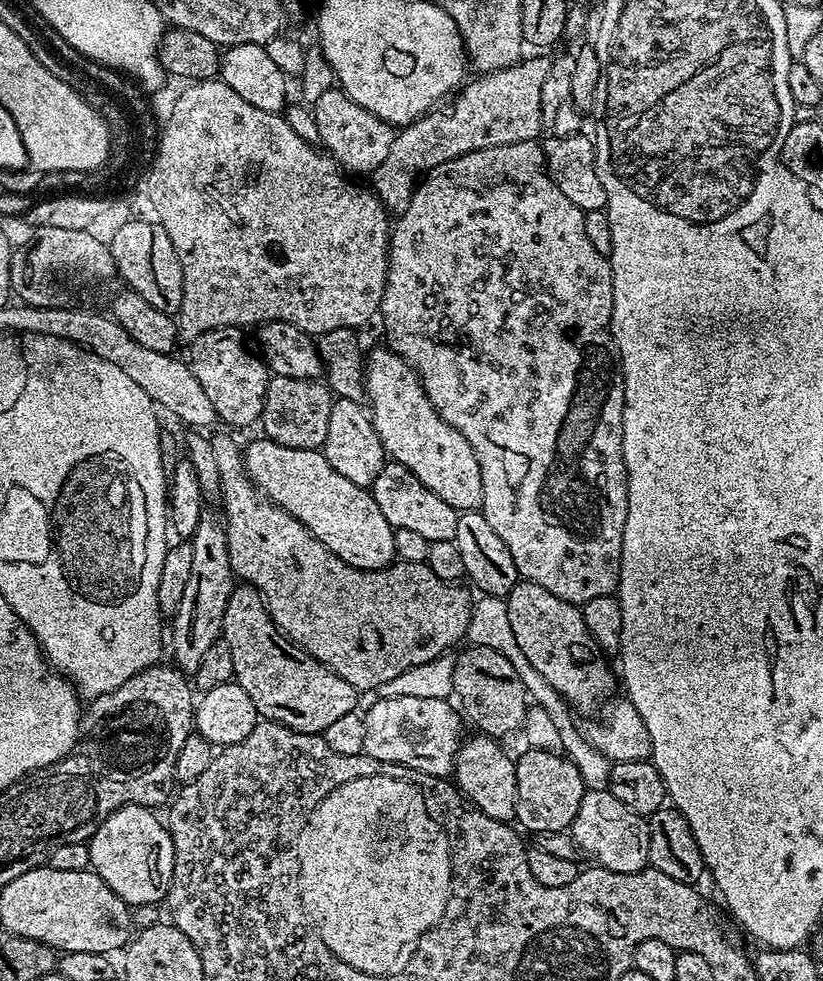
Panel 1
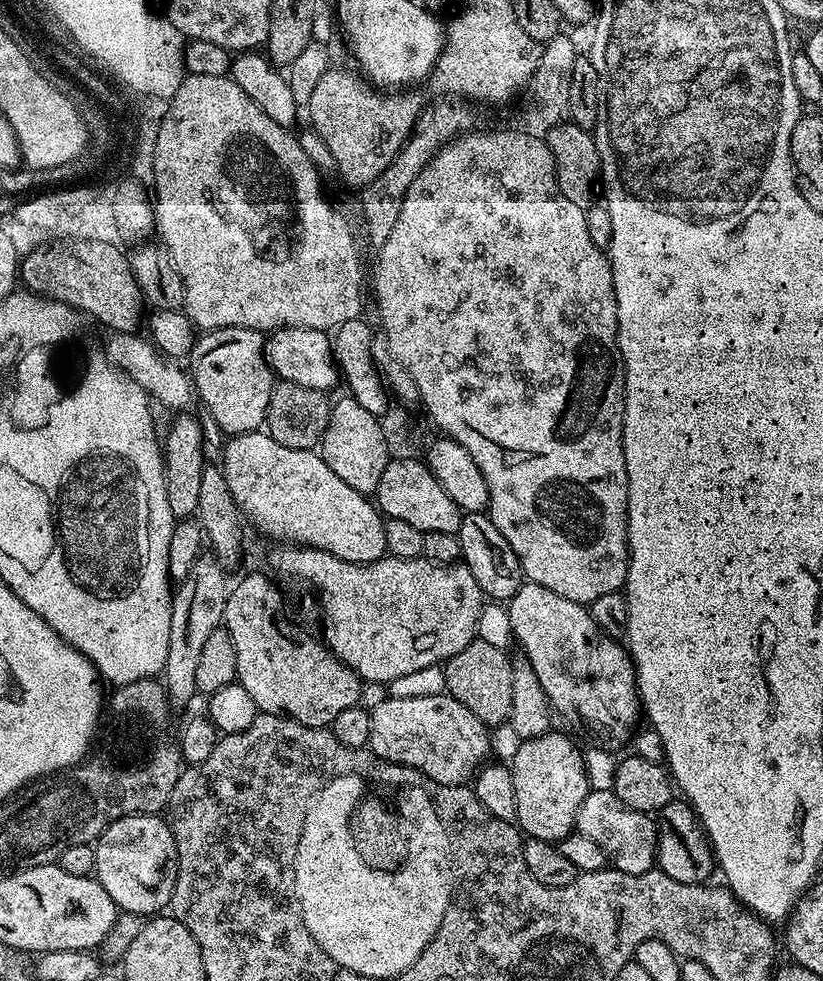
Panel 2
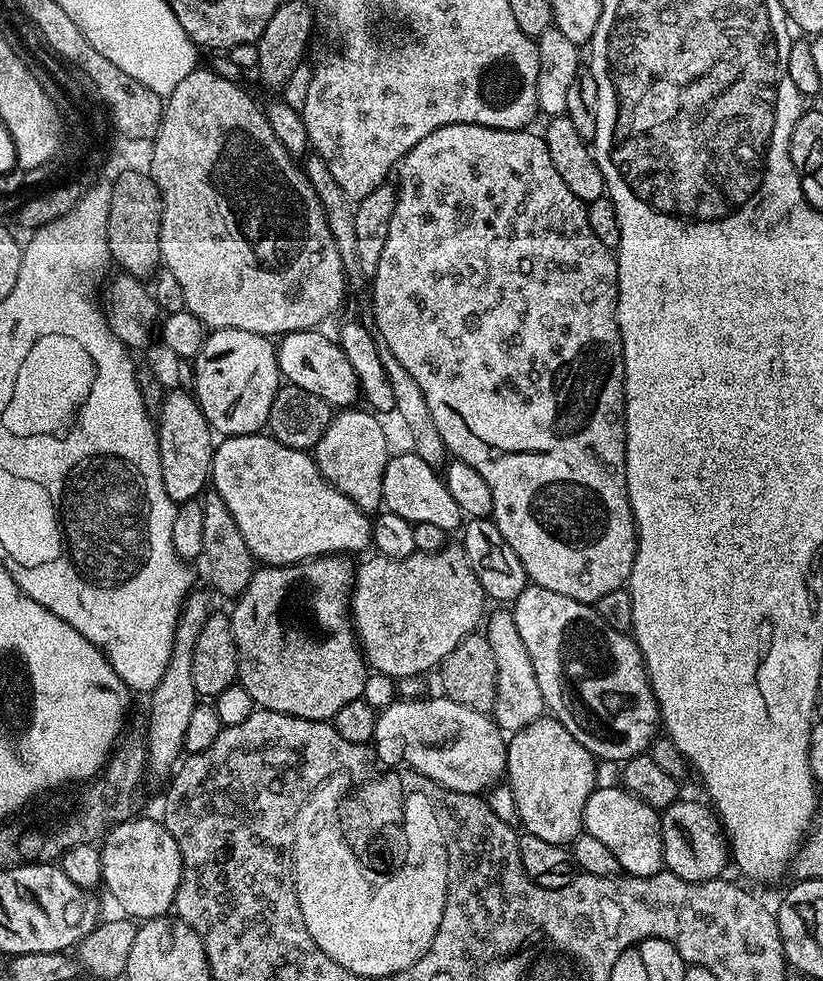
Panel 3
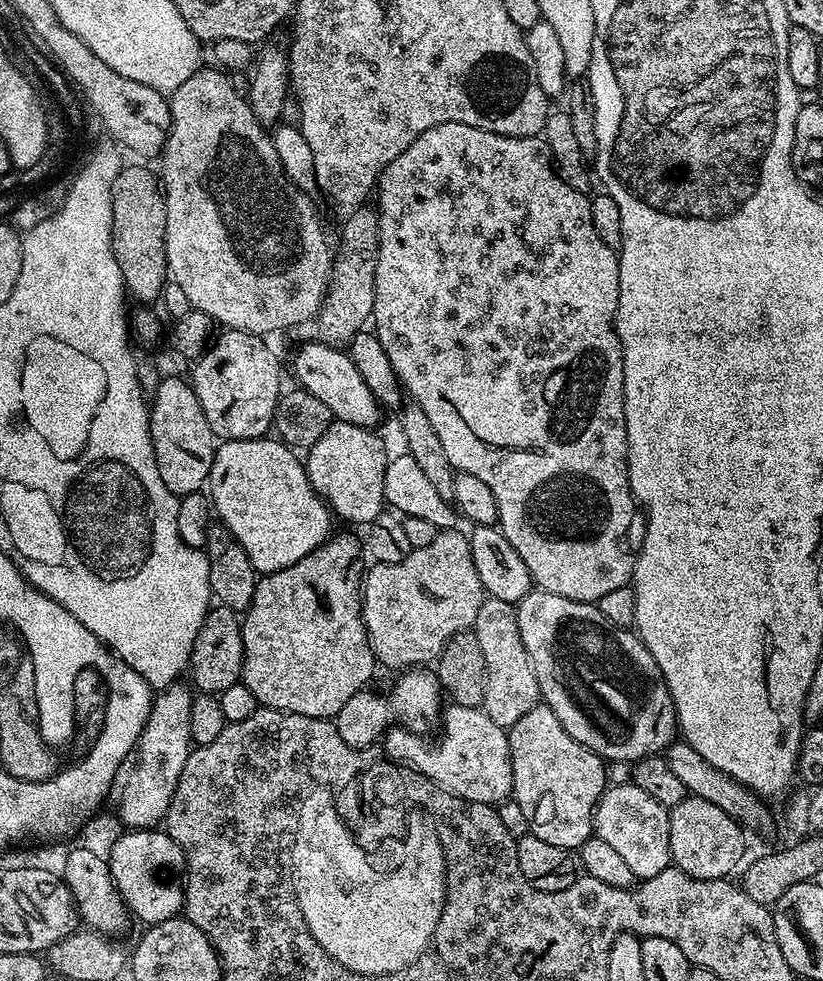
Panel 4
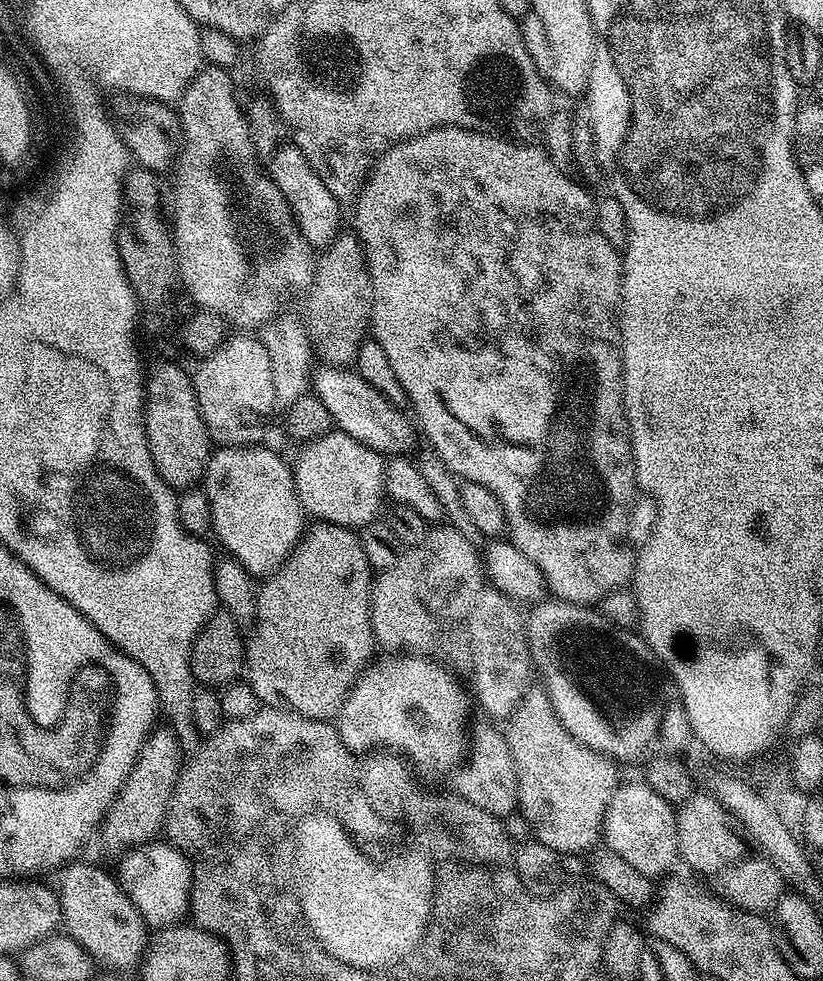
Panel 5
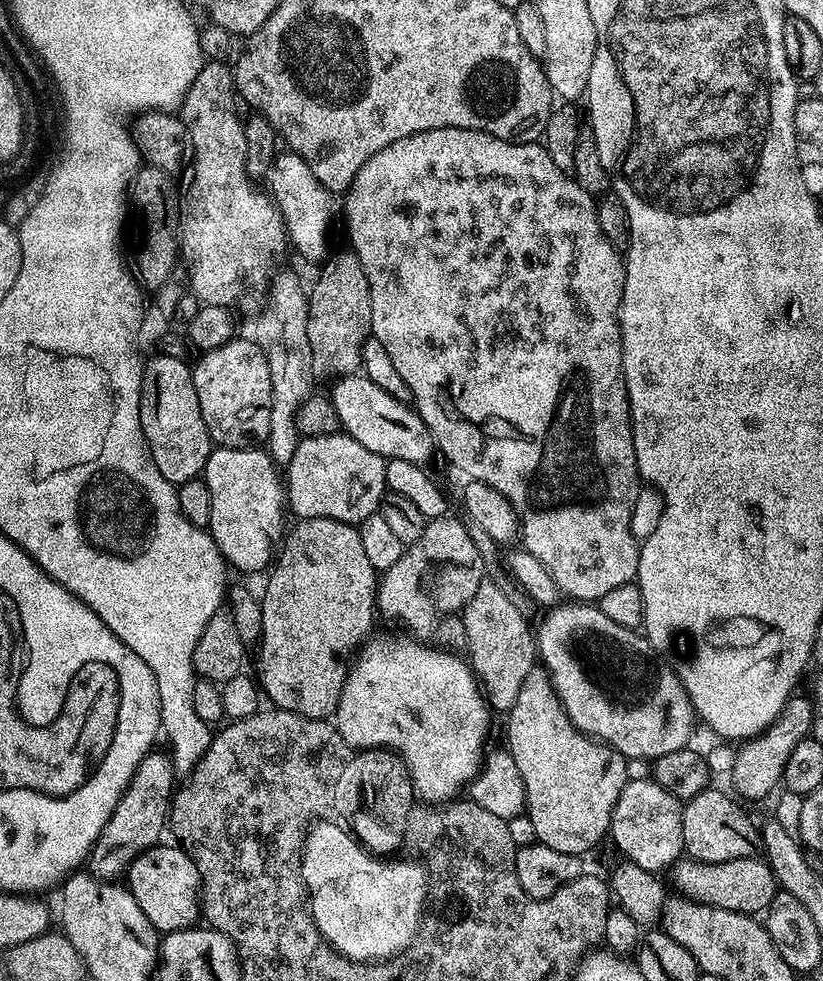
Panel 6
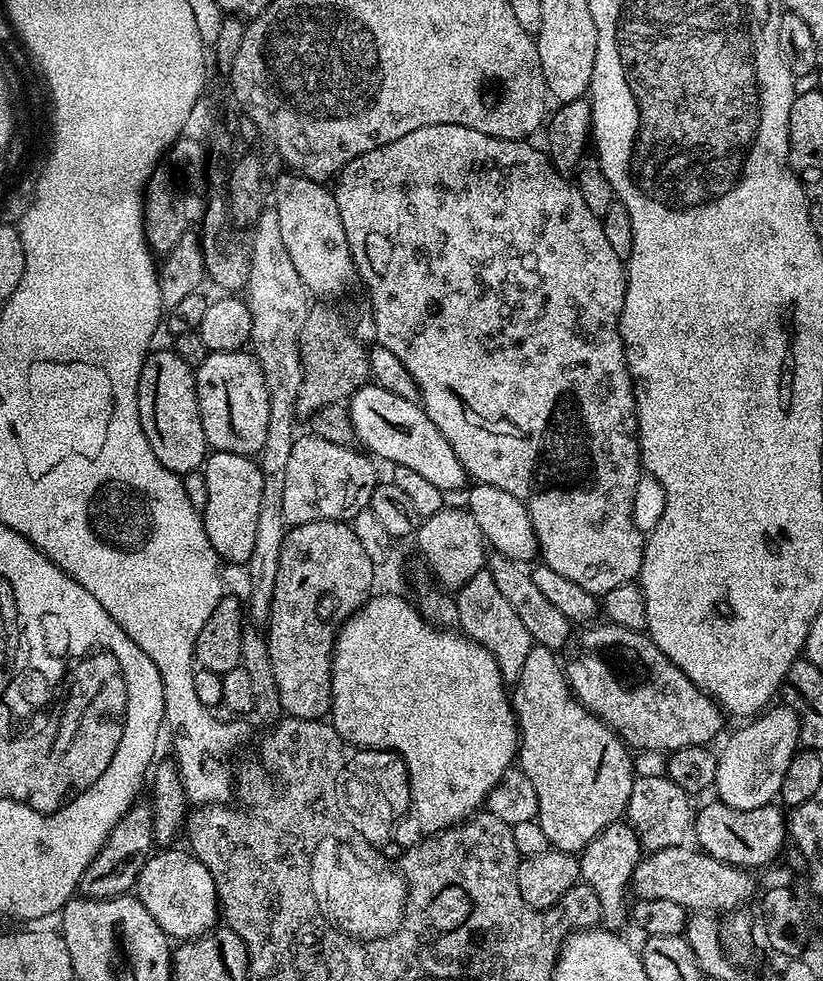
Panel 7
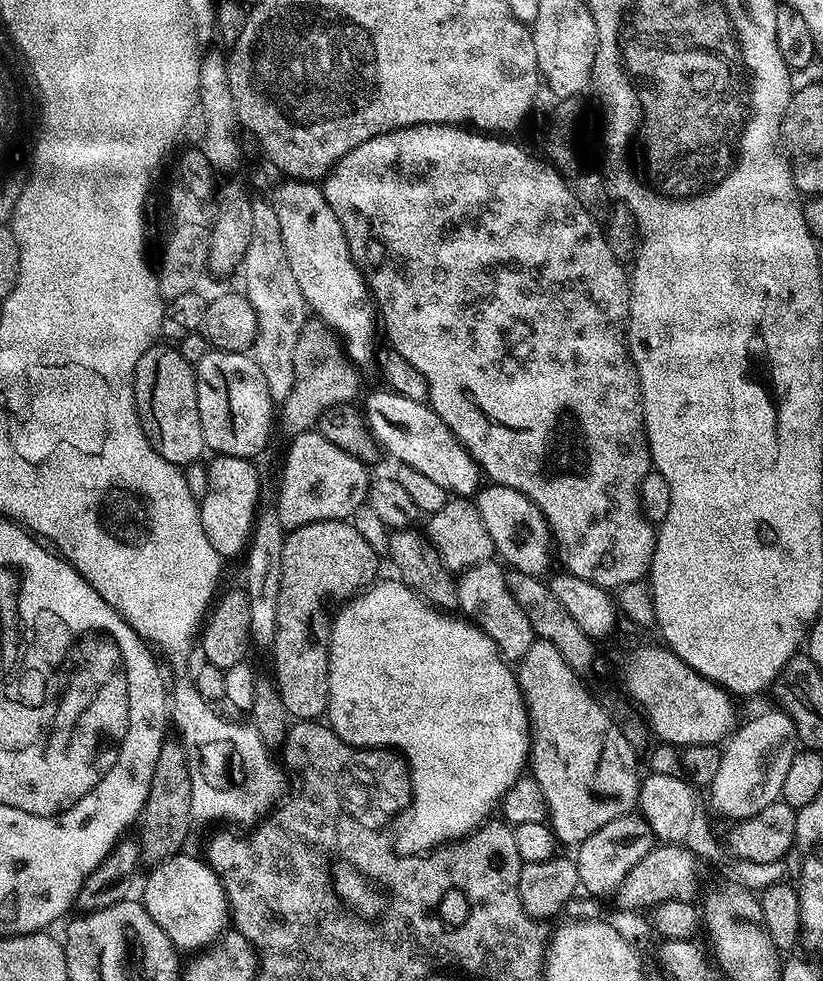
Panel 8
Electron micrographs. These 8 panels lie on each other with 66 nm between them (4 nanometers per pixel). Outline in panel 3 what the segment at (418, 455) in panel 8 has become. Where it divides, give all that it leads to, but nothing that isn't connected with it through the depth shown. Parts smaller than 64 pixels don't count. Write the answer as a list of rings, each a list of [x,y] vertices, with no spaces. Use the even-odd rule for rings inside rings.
[[[320,330],[286,332],[279,337],[275,350],[281,377],[302,390],[310,390],[310,394],[318,394],[318,398],[331,404],[333,409],[351,408],[360,396],[360,383],[339,343],[322,333]]]

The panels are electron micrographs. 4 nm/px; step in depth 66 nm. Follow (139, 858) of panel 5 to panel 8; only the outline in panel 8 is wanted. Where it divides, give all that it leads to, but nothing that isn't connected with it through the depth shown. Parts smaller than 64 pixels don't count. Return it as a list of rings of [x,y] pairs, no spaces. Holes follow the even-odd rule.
[[[174,855],[152,870],[144,886],[142,903],[177,949],[204,950],[215,945],[229,927],[228,896],[224,893],[224,881],[216,875],[211,863],[184,855]]]

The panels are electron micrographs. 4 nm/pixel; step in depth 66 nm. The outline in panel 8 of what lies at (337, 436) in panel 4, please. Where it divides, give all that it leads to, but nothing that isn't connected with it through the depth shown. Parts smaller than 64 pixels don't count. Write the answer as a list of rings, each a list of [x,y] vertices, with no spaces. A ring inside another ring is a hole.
[[[318,430],[299,433],[291,437],[289,444],[292,445],[284,456],[284,473],[280,476],[280,501],[274,504],[283,529],[301,528],[319,520],[348,520],[354,510],[367,501],[370,472],[361,460],[346,454],[346,450],[338,450],[338,446],[334,446],[334,442],[330,442]]]

